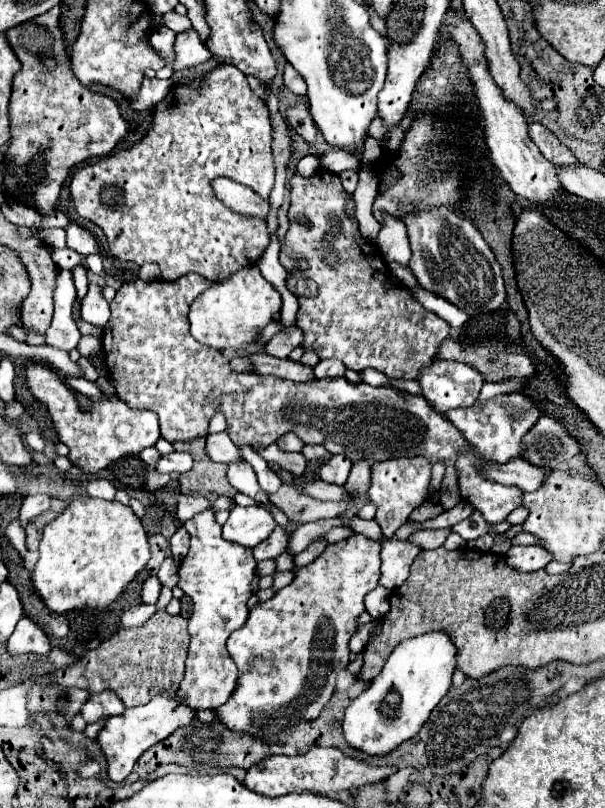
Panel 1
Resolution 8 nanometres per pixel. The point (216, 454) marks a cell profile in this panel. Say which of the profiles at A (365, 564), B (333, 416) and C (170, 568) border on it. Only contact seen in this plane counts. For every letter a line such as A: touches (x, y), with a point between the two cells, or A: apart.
A: apart
B: touches (231, 438)
C: apart

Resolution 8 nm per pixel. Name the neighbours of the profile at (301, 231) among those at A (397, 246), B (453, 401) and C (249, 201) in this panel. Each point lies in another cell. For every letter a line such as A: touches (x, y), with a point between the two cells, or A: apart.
A: touches (380, 254)
B: touches (424, 365)
C: apart

